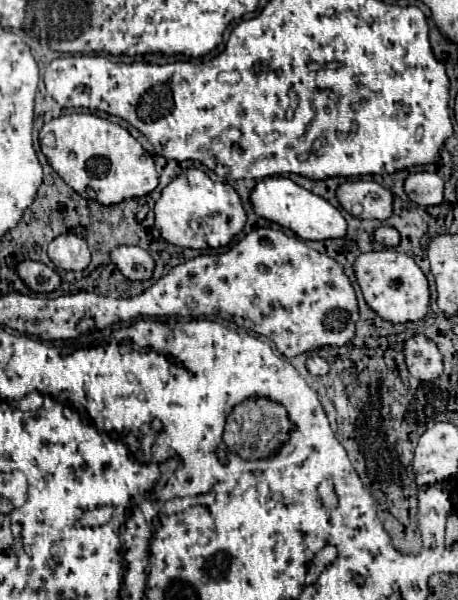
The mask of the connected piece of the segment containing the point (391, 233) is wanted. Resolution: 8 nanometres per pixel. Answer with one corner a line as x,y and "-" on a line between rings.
380,227
374,233
374,239
384,247
396,247
400,243
400,233
394,227

